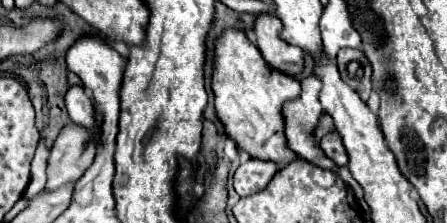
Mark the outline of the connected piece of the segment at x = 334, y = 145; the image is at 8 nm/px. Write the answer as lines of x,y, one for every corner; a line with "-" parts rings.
332,131
332,133
324,135
320,139
320,147
326,153
326,157
336,161
336,165
348,165
348,153
346,153
342,141
340,141
340,133

